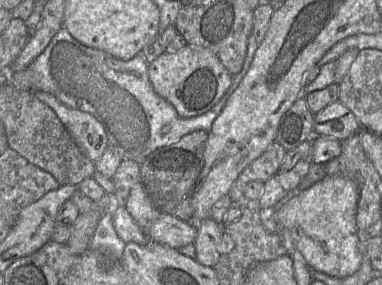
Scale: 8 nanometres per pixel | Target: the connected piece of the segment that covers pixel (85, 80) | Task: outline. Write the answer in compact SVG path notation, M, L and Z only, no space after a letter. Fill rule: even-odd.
M64 27L52 37L25 71L30 90L48 92L64 105L93 115L105 130L108 146L114 148L122 160L141 164L156 149L169 146L190 132L208 132L211 129L213 121L247 73L257 47L258 43L251 33L243 67L233 75L229 88L207 112L188 118L180 117L173 105L154 91L142 50L130 60L123 61L104 51L85 46ZM165 125L170 126L168 133L162 133Z

